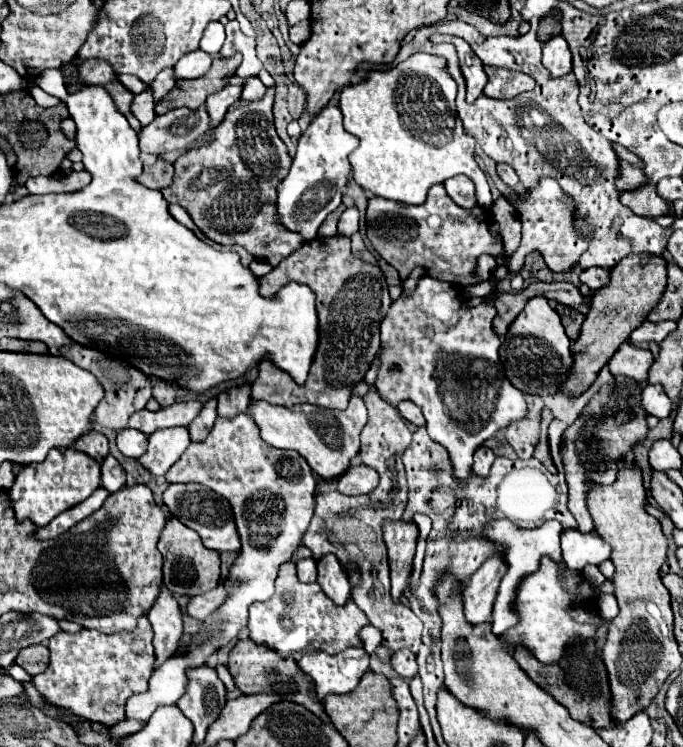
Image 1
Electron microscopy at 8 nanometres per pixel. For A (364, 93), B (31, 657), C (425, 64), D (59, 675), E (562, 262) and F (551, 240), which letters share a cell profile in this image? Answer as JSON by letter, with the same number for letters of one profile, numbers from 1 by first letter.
{"A":1,"B":2,"C":1,"D":3,"E":4,"F":4}

